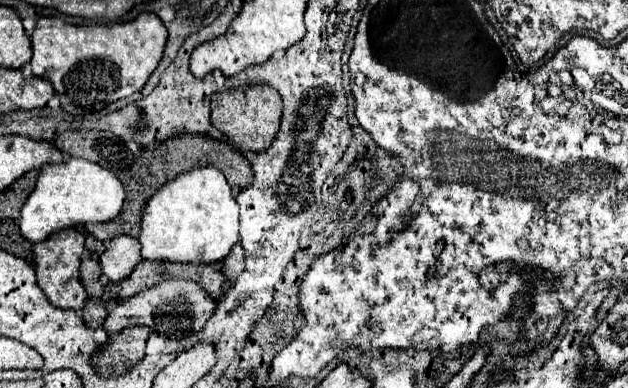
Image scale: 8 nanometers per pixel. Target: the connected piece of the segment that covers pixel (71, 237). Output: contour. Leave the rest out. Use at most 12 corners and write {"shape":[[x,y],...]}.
{"shape":[[73,228],[33,246],[37,284],[57,308],[81,310],[85,236]]}

